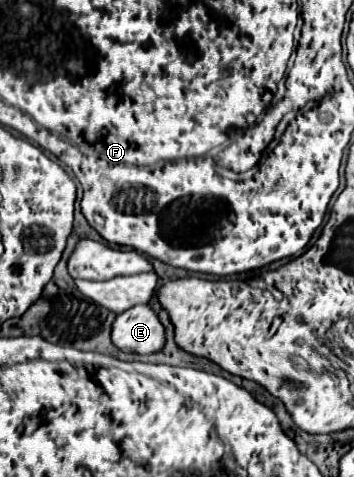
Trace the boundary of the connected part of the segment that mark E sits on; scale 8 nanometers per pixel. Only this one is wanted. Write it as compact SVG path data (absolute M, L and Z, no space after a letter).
M137 305L113 321L113 343L129 353L159 353L165 345L165 327L149 305Z

